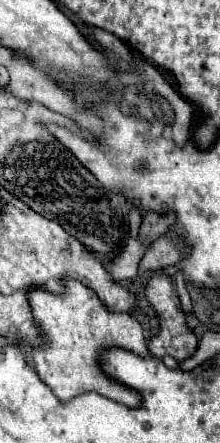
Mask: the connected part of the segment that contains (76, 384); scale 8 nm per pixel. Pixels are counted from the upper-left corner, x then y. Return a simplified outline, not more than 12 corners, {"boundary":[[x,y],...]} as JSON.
{"boundary":[[76,279],[28,291],[42,335],[38,377],[60,401],[140,395],[96,361],[112,345],[148,355],[134,315],[106,311]]}

